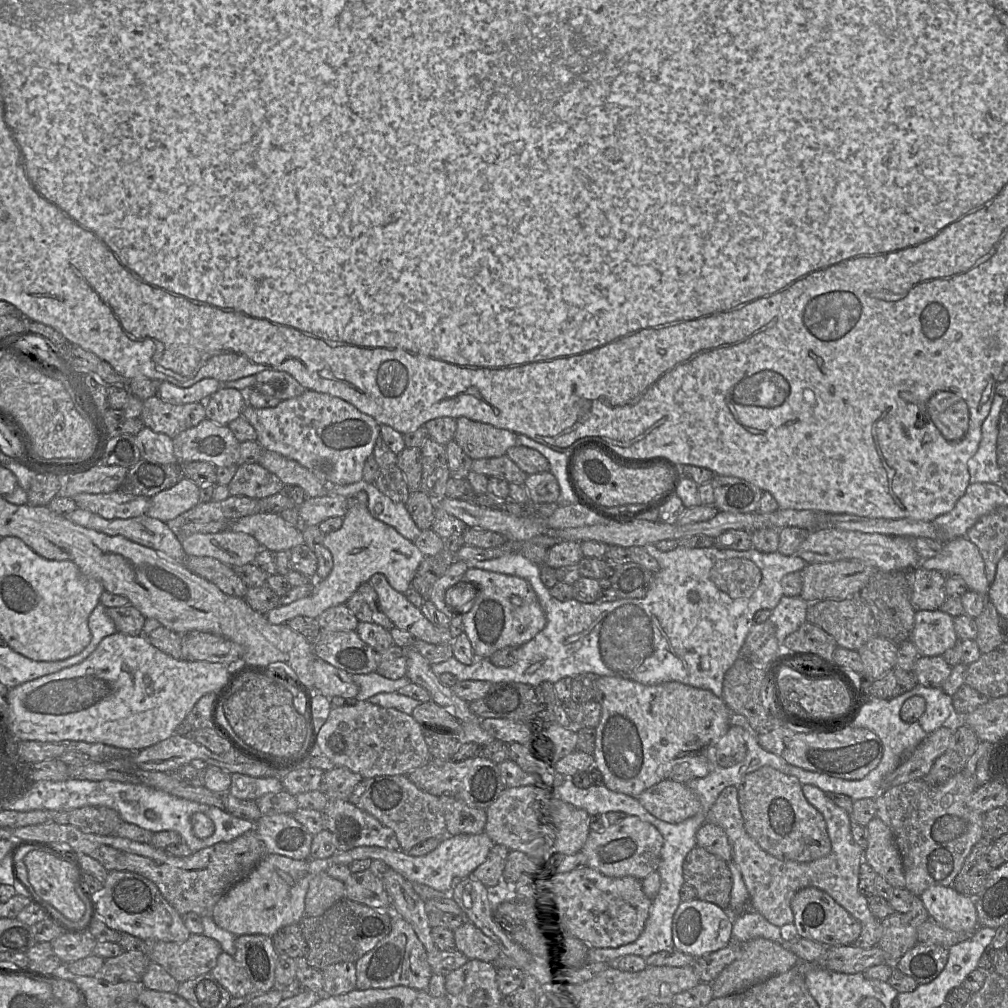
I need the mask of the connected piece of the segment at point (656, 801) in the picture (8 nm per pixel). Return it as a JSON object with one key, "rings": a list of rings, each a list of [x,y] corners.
{"rings":[[[671,779],[649,787],[637,799],[650,814],[668,823],[680,823],[701,809],[697,794],[685,783]]]}

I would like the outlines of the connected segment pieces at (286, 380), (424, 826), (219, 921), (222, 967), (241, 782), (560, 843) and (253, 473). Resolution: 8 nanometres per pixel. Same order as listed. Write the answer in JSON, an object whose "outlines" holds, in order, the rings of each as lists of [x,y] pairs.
{"outlines":[[[[263,370],[255,374],[254,389],[279,400],[293,398],[306,391],[293,376],[279,370]]],[[[406,775],[362,779],[352,791],[348,801],[372,815],[382,825],[392,829],[402,851],[407,852],[427,839],[447,836],[443,811],[444,798],[418,789]]],[[[267,853],[245,877],[233,885],[216,903],[212,919],[222,929],[241,935],[272,936],[281,928],[299,924],[305,916],[305,896],[310,881],[332,865],[349,865],[344,861],[326,859],[294,860],[278,854]]],[[[222,951],[210,973],[233,998],[252,995],[252,983],[233,956]]],[[[240,773],[231,774],[230,793],[243,800],[256,800],[267,793],[284,791],[280,778],[256,778]]],[[[534,783],[531,786],[506,788],[498,799],[486,809],[486,825],[484,832],[495,844],[505,846],[509,851],[520,852],[532,860],[541,860],[550,853],[567,855],[580,850],[589,832],[590,815],[565,800],[556,791],[556,787],[544,787]]],[[[260,463],[237,465],[237,471],[227,485],[230,495],[262,499],[283,492],[284,484]]]]}

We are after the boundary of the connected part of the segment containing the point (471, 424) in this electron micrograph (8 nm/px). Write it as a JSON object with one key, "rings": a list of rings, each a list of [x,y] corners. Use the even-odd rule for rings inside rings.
{"rings":[[[466,417],[456,419],[454,440],[473,460],[499,457],[518,445],[516,433]]]}

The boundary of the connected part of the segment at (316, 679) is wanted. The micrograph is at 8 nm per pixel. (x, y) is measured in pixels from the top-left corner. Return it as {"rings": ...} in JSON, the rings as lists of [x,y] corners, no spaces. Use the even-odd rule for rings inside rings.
{"rings":[[[319,658],[312,662],[312,676],[313,692],[321,693],[328,698],[354,699],[359,692],[351,674]]]}

